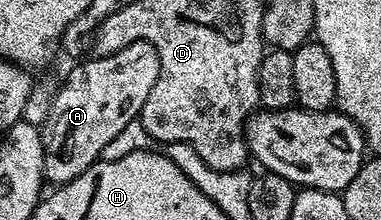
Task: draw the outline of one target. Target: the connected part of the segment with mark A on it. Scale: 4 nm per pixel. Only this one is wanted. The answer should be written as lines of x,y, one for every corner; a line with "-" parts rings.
143,40
124,46
116,54
89,59
78,62
83,64
67,74
62,89
50,104
50,125
41,129
45,179
54,186
75,180
86,168
98,163
108,142
119,139
121,132
139,119
160,74
156,46

